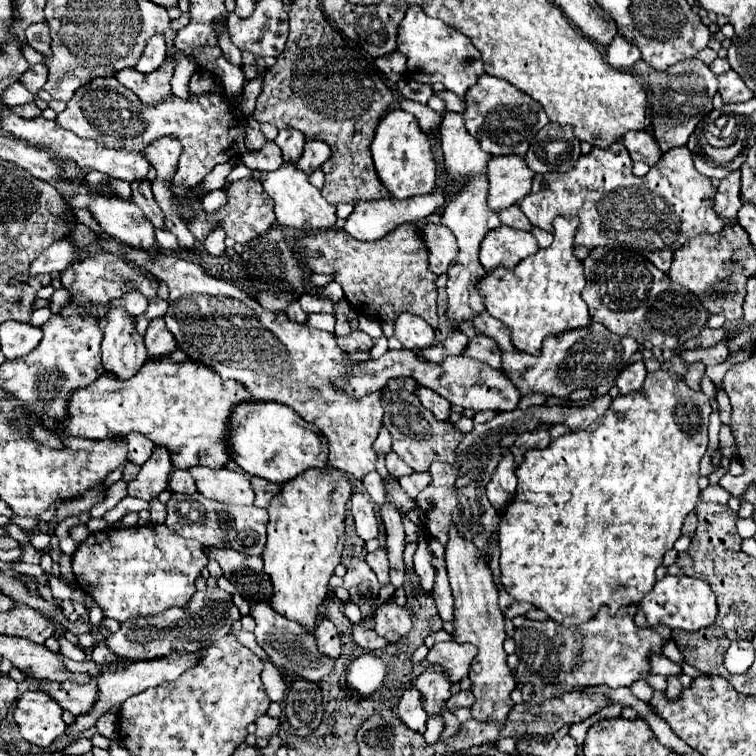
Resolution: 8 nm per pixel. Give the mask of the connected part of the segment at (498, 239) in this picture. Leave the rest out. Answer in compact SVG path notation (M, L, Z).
M500 226L490 230L480 244L480 262L486 272L506 266L512 268L522 258L538 250L536 238L526 230L516 230L510 226Z

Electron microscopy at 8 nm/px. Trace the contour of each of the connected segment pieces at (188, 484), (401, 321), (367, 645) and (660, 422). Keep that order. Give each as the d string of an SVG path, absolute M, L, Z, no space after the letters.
M174 470L168 486L172 492L180 492L180 494L194 494L196 492L196 484L194 484L188 470Z
M414 314L398 316L394 324L394 336L408 350L422 350L434 342L434 330Z
M354 624L354 626L352 626L352 636L354 636L356 644L362 646L364 650L376 650L376 648L388 646L388 642L386 642L382 636L378 636L374 630L362 628L360 624Z
M656 370L648 372L642 390L630 392L626 396L616 396L604 416L600 416L596 422L592 422L586 430L580 432L568 432L562 434L558 440L550 442L544 450L530 450L526 452L526 458L522 466L516 468L518 476L518 488L516 496L506 508L506 514L502 516L500 524L500 582L506 588L508 594L514 596L514 600L524 600L534 604L536 608L544 610L552 620L564 626L576 626L590 620L602 604L610 608L610 612L618 610L626 604L640 604L642 596L650 592L650 588L656 584L654 570L662 564L662 556L666 550L674 546L674 542L680 538L680 530L684 524L684 518L696 508L698 504L698 464L700 458L706 452L708 446L708 416L712 408L708 402L708 396L704 392L696 392L686 386L684 378L672 372Z

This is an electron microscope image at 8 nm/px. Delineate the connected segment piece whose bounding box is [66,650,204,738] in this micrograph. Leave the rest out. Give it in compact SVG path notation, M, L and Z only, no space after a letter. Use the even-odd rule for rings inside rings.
M172 650L172 652L166 654L166 656L152 658L152 660L138 660L138 662L132 662L132 664L124 666L124 668L118 668L118 670L108 670L108 668L104 668L102 674L98 676L100 698L98 698L98 704L96 704L94 712L84 714L84 716L78 716L76 722L70 724L70 728L68 728L66 732L72 734L74 738L82 736L82 732L88 730L90 726L94 726L96 720L98 720L98 716L104 714L104 712L108 712L110 706L122 704L126 698L130 698L130 696L134 696L134 694L138 694L138 692L142 692L142 690L146 690L146 688L160 686L160 684L164 684L164 682L176 680L182 672L186 672L188 668L194 668L194 664L198 664L198 662L202 660L202 654L204 654L204 650L198 650L198 652L174 652L174 650Z

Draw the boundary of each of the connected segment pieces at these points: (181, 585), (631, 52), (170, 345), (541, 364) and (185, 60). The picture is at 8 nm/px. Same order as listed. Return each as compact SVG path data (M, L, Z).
M146 524L132 528L106 528L102 532L90 534L74 552L72 568L78 586L96 600L104 616L126 622L134 616L160 614L172 606L186 606L196 592L194 580L200 576L200 570L208 564L208 558L198 544L198 540L186 540L166 528L166 524Z
M620 32L612 38L612 42L608 44L608 54L606 54L608 62L614 68L632 68L634 62L640 58L640 52L634 44L630 44L630 40L626 40Z
M156 318L150 322L144 340L148 348L148 358L160 358L164 354L170 354L178 346L172 332L164 324L164 318Z
M488 310L480 312L472 318L472 324L482 334L494 338L498 350L502 352L502 372L514 382L520 396L526 394L544 394L554 398L568 398L578 388L594 390L600 384L612 384L618 372L628 364L630 356L638 350L638 342L630 336L616 336L604 324L590 322L584 328L574 328L570 332L560 332L556 336L548 336L542 344L540 354L532 356L526 352L518 352L510 338L510 328L502 324L502 320L492 318Z
M176 53L176 57L178 58L178 64L170 82L172 92L178 98L184 98L184 100L188 98L190 100L192 98L192 92L190 92L188 82L190 82L190 76L194 74L194 70L197 70L197 65L188 57L184 56L184 54Z

